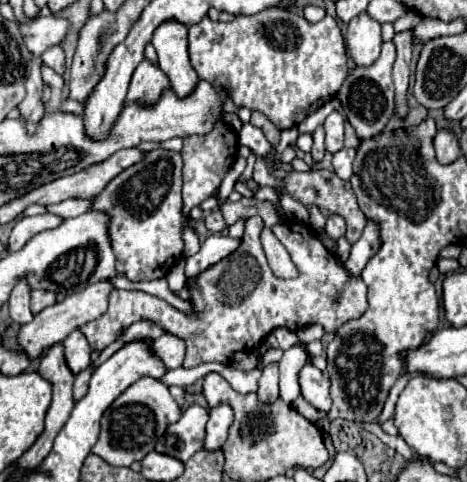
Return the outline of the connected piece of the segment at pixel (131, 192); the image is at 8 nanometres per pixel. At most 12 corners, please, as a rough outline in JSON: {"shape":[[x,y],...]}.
{"shape":[[154,149],[96,197],[116,271],[160,279],[182,255],[182,155]]}

